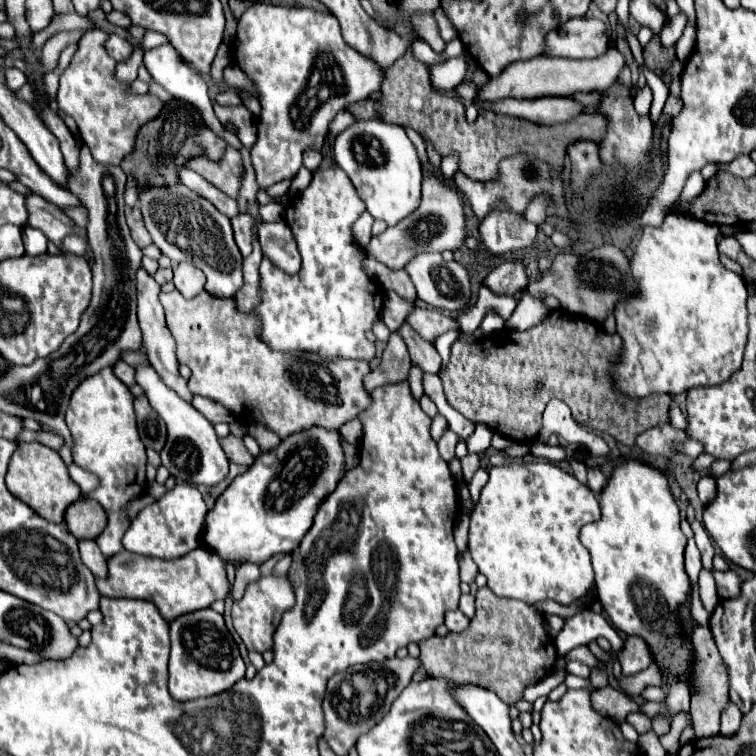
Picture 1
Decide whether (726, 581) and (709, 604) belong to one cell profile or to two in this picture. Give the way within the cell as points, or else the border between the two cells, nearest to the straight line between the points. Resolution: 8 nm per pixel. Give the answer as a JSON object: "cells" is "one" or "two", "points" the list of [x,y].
{"cells":"two","points":[[712,573],[713,579],[716,581],[717,591],[720,598]]}

